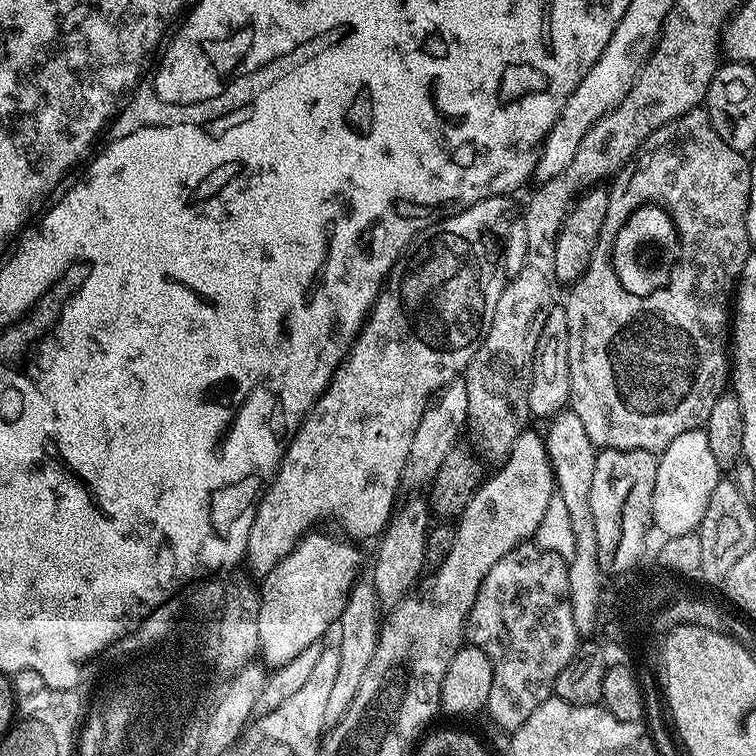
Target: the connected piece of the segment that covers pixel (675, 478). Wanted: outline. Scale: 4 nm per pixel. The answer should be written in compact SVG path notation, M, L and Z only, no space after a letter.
M704 428L686 430L686 434L678 434L670 446L666 446L658 456L658 474L654 478L654 498L652 499L652 524L665 537L690 534L699 529L702 518L706 514L706 506L710 502L710 494L714 494L714 486L722 479L722 469L714 462L714 454L710 454L710 442L706 442Z

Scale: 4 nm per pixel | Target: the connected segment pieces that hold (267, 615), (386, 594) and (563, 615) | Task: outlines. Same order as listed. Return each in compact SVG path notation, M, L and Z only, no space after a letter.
M315 532L305 536L289 556L282 558L282 562L278 562L278 566L274 566L274 570L270 570L267 576L263 577L259 585L258 638L260 652L268 658L269 665L272 663L272 666L279 666L288 663L312 643L321 643L328 627L331 624L333 627L339 621L352 585L358 579L356 571L360 568L359 550L336 536Z
M412 496L405 504L403 501L393 511L392 519L388 521L388 527L379 537L380 549L376 552L376 565L372 568L370 579L376 588L376 593L380 596L381 605L397 604L407 592L411 592L416 587L425 571L428 534L434 524L434 519L432 520L434 512L429 501L425 497L424 500L420 496Z
M525 542L494 562L468 615L466 636L471 647L481 648L492 663L486 716L511 734L542 702L553 699L558 674L582 640L574 626L565 560Z

